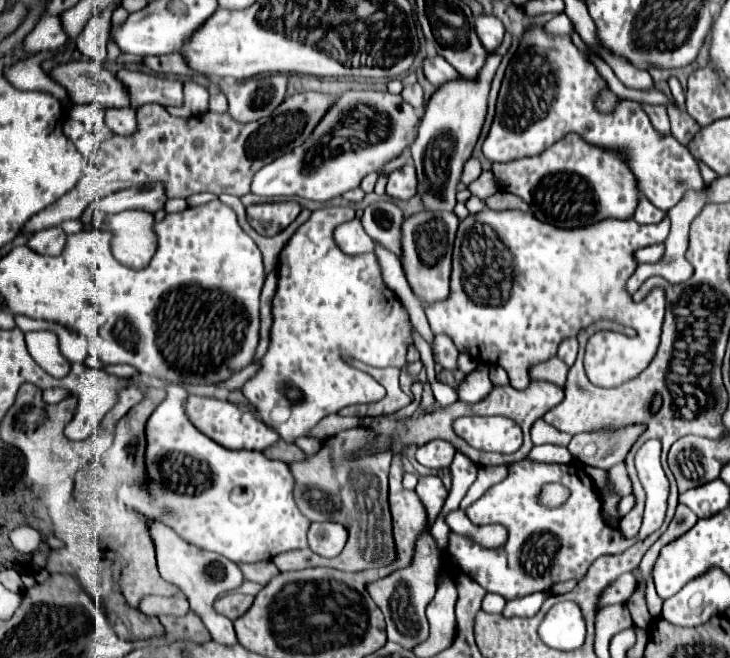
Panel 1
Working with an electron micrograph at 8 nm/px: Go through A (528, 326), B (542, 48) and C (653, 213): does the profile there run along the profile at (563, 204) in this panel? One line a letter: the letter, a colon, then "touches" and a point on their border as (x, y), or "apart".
A: touches (578, 226)
B: touches (589, 144)
C: touches (636, 206)

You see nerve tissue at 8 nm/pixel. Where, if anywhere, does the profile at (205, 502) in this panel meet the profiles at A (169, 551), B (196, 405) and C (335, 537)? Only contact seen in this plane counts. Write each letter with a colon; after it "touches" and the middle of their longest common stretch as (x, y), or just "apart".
A: touches (193, 543)
B: touches (210, 437)
C: touches (307, 534)

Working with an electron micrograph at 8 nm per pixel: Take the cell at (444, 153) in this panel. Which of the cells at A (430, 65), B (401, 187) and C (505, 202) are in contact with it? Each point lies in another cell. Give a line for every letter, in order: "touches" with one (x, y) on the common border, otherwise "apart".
A: touches (448, 81)
B: touches (415, 174)
C: apart

